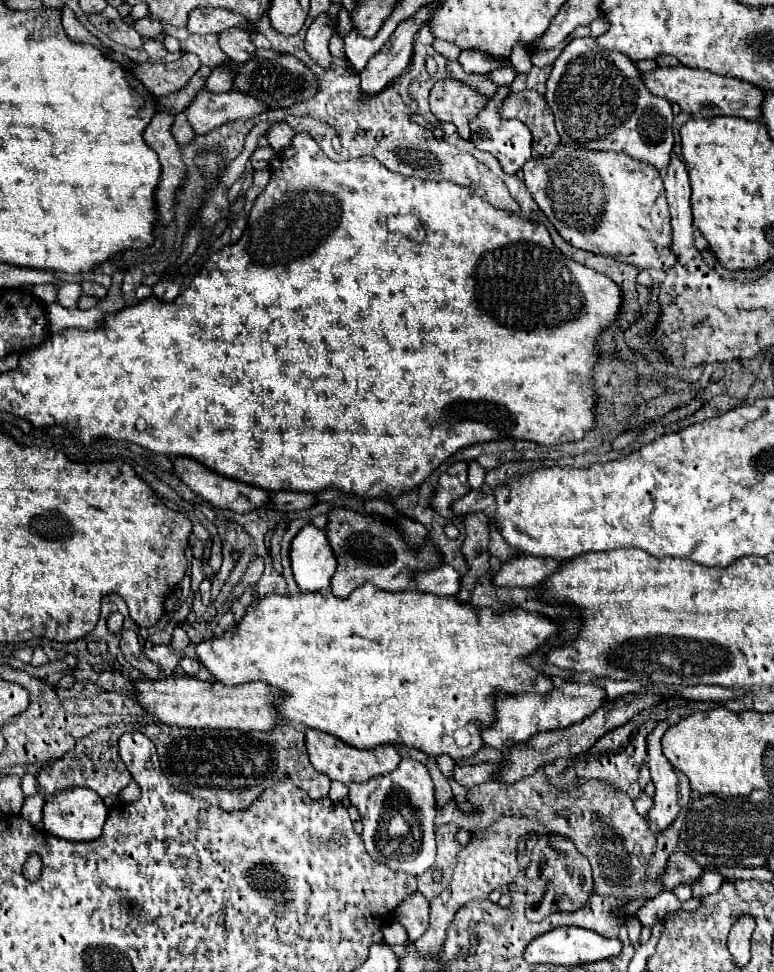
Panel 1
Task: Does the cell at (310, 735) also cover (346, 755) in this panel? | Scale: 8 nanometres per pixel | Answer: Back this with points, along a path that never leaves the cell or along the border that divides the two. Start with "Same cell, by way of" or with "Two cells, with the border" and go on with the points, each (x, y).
Same cell, by way of (329, 750)

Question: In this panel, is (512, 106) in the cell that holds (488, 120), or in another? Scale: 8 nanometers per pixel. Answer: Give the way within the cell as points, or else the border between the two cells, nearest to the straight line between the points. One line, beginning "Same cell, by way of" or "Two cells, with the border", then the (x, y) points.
Two cells, with the border (510, 91), (503, 100), (502, 105), (500, 105), (498, 115), (502, 119), (517, 119), (527, 125), (532, 134), (533, 154)

